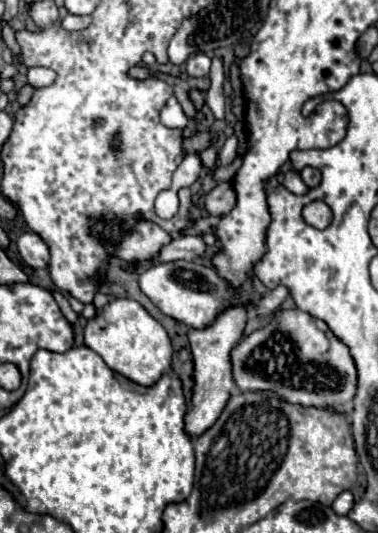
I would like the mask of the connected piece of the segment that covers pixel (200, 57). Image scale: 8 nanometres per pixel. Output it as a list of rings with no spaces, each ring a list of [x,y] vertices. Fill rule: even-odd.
[[[195,53],[186,61],[186,71],[191,77],[204,77],[209,74],[211,59],[205,53]]]

